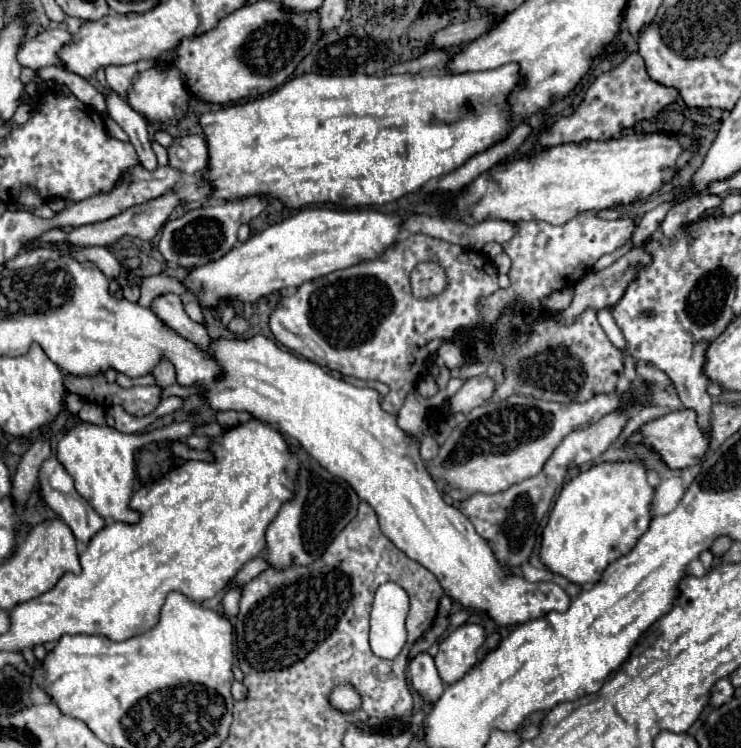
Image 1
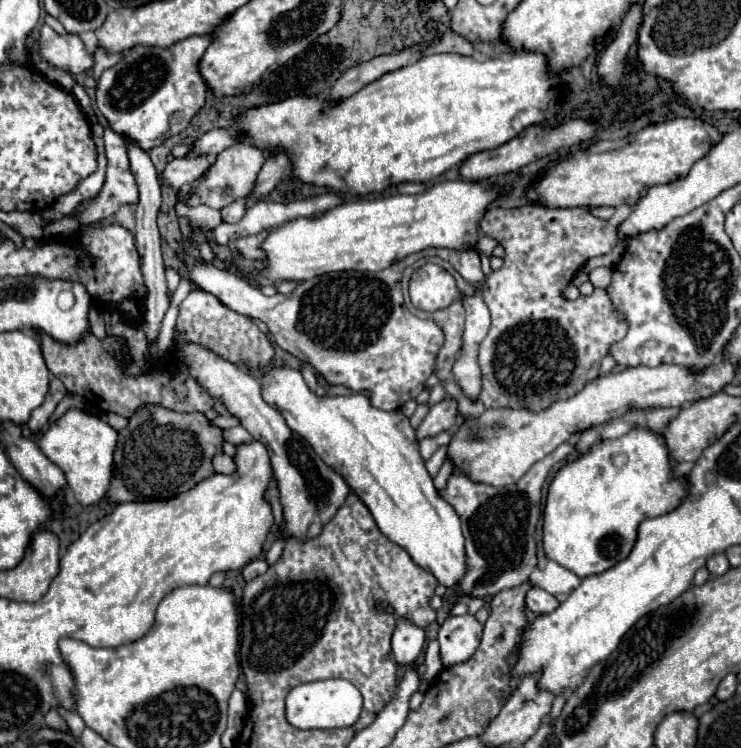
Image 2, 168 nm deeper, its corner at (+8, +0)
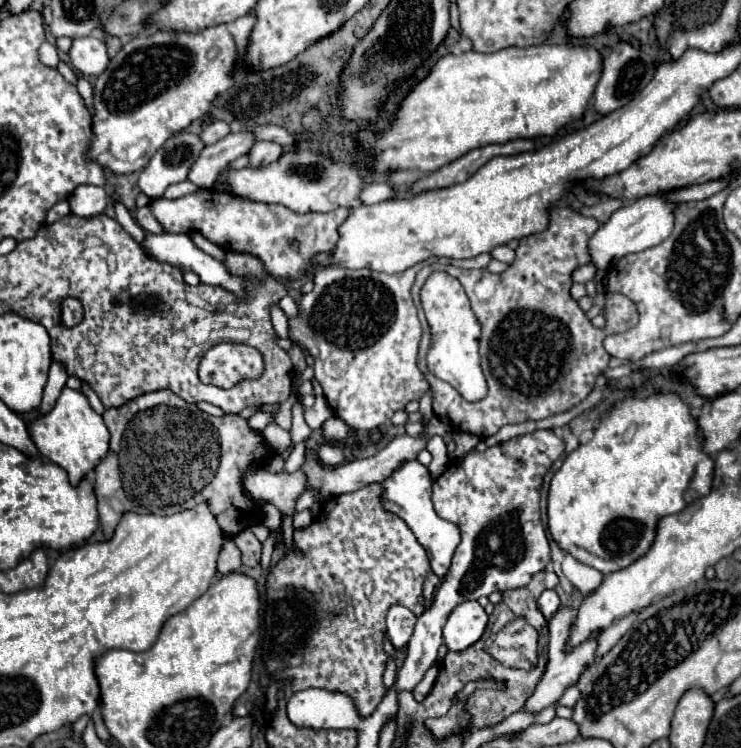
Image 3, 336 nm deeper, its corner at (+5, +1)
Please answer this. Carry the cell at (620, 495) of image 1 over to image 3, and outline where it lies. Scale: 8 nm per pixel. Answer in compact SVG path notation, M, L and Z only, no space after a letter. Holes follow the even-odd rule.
M653 393L645 399L627 397L623 401L617 401L611 407L611 411L605 417L601 417L601 423L595 429L593 439L585 445L579 445L573 453L569 453L561 469L551 479L547 515L549 515L549 531L553 539L575 559L579 559L589 567L599 569L605 575L629 567L639 557L643 557L653 545L659 519L671 513L679 513L685 505L689 505L699 497L705 497L711 491L715 463L709 455L703 453L701 445L703 445L703 437L697 419L691 415L691 407L677 393ZM699 461L703 461L703 467L695 471ZM693 471L695 471L695 479L691 479ZM593 557L615 561L617 565L597 565Z

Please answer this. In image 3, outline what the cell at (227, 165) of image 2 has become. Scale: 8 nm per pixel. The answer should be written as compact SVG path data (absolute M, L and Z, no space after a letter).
M257 141L251 147L249 157L251 157L251 165L253 167L259 167L259 165L267 165L267 163L277 161L283 153L285 153L285 147L279 145L279 143L273 143L273 141Z

